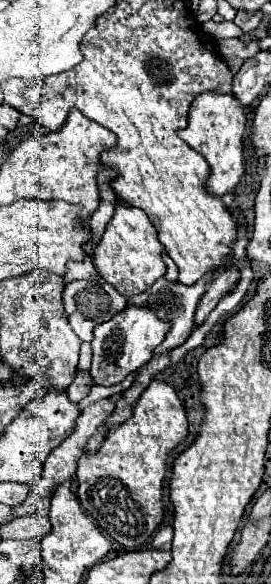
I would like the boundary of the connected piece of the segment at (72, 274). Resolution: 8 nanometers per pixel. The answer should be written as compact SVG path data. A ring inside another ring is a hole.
M85 254L81 262L67 262L67 272L63 274L63 284L69 284L73 280L97 280L97 268L93 264L93 258Z

